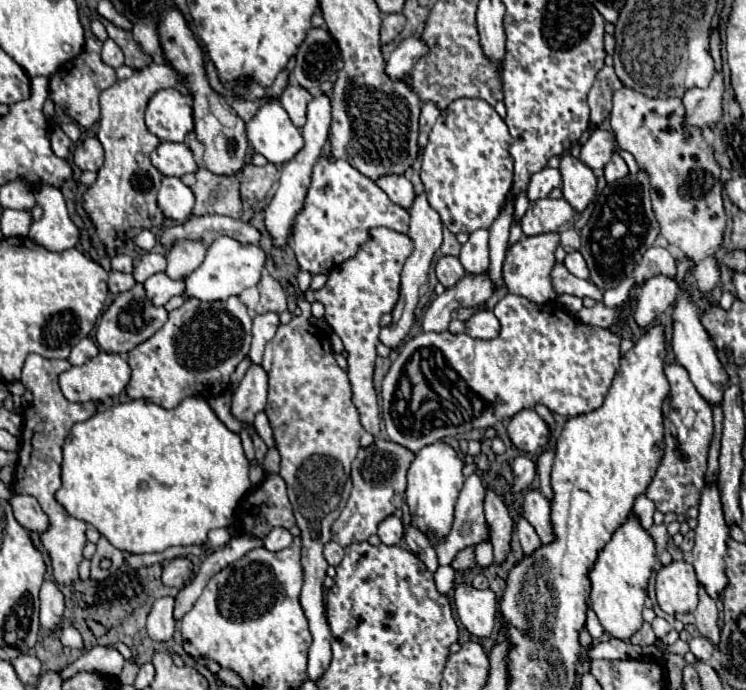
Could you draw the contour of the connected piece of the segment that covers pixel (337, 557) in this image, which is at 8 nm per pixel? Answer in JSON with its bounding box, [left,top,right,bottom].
[325,541,343,567]

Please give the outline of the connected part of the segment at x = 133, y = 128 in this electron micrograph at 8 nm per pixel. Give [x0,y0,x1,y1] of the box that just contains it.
[81,63,183,249]

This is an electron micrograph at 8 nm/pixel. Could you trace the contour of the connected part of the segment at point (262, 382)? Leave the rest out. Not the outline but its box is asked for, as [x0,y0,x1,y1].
[231,365,267,425]

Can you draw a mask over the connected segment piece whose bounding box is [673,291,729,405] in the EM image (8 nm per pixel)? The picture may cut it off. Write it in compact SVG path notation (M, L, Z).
M681 291L677 303L675 303L675 313L673 313L675 325L673 325L673 353L677 357L677 363L683 365L693 381L693 385L697 387L699 395L715 405L723 401L723 393L729 387L729 375L723 367L723 363L717 357L717 351L709 339L709 333L705 331L705 327L701 327L701 319L699 319L699 309L695 307L695 303L691 301L691 295L687 291Z

